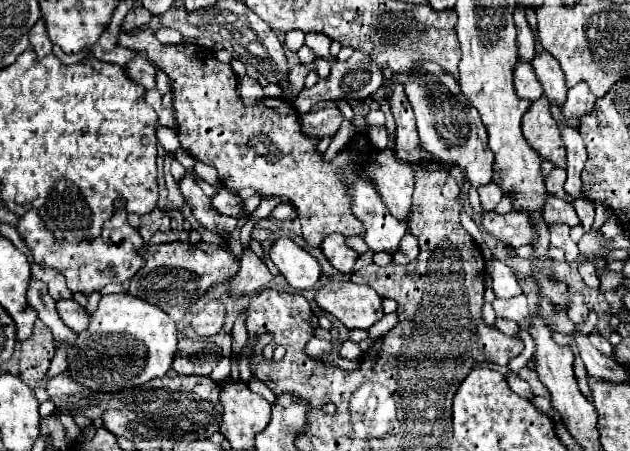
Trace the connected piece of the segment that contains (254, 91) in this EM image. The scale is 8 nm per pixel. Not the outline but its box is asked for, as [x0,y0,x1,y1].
[238,76,264,104]

